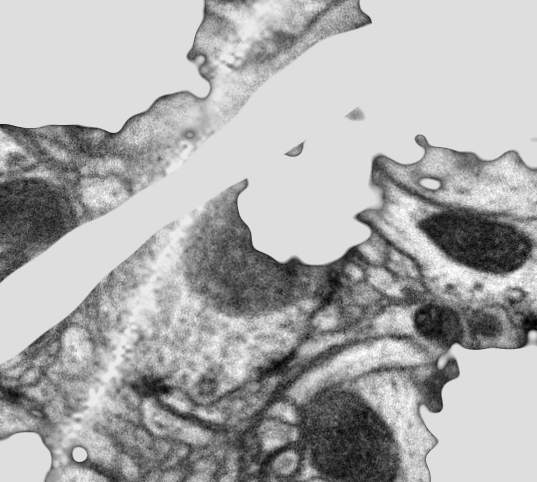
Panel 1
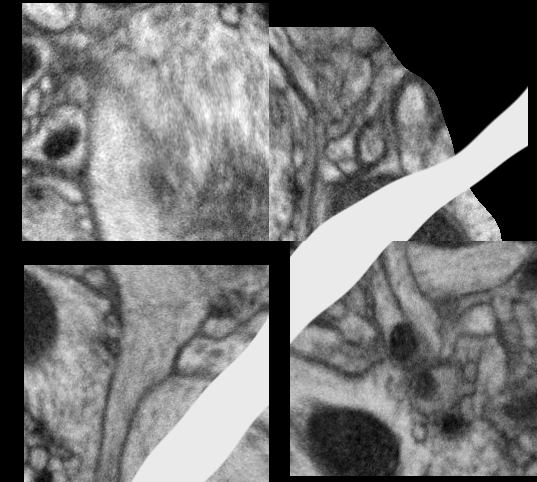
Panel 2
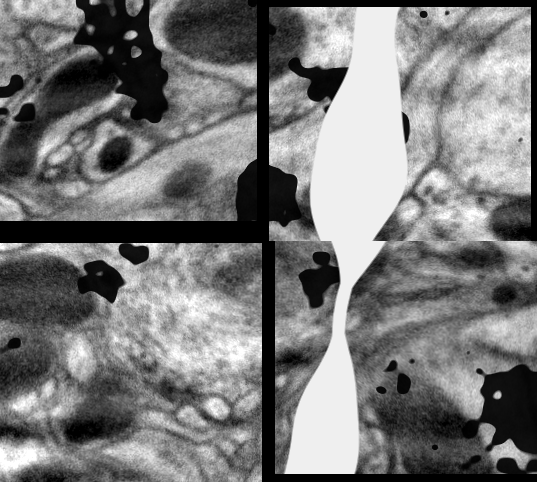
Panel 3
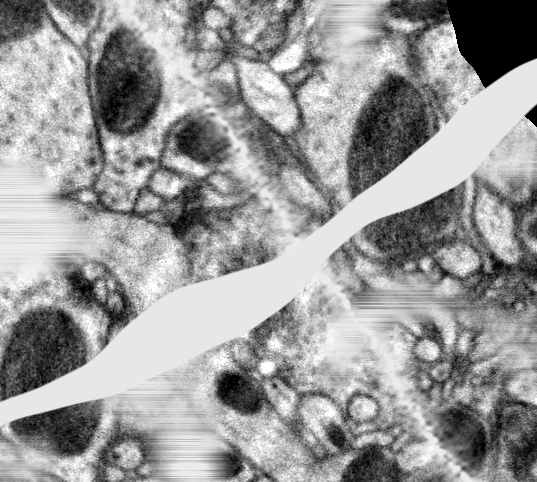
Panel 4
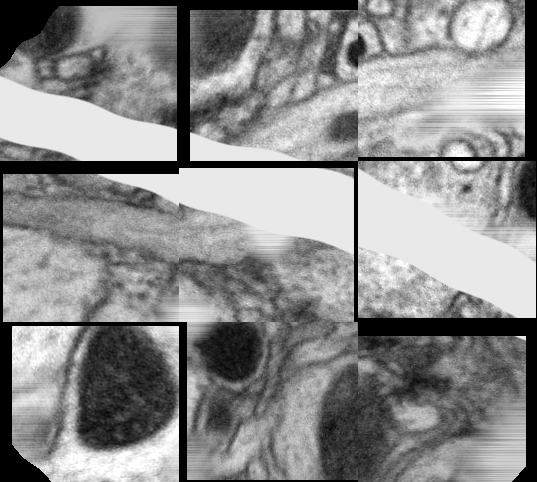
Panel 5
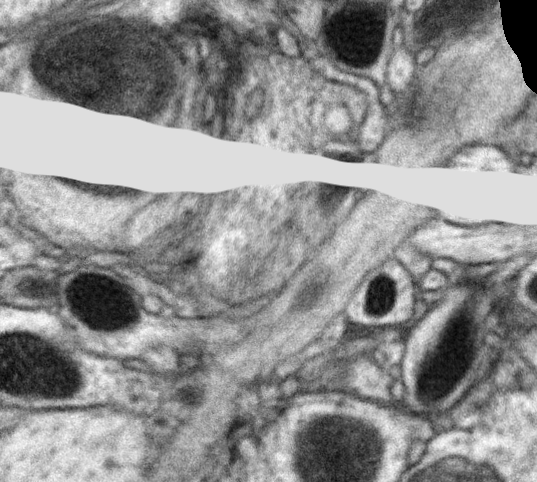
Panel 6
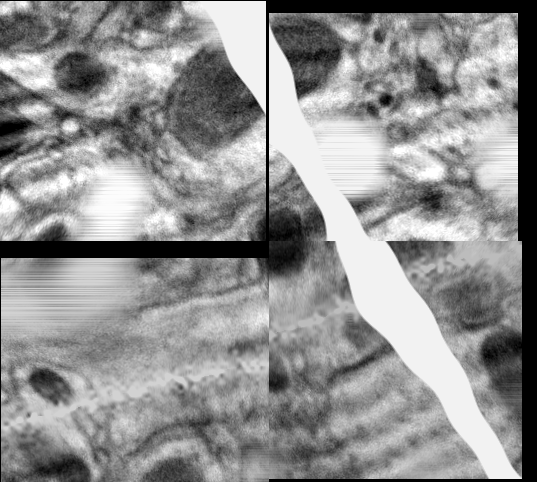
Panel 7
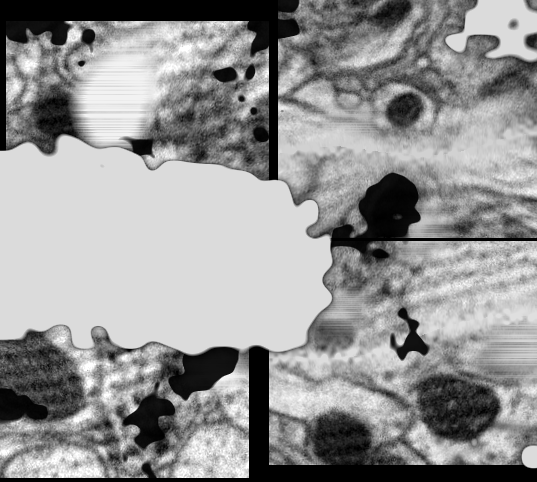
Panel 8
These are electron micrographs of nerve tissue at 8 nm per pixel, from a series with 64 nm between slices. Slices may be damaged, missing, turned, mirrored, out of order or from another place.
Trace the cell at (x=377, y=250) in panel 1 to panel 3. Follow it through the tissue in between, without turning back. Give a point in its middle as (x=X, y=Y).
(x=420, y=236)

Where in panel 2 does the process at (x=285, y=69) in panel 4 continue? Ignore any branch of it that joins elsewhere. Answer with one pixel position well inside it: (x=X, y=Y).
(x=480, y=318)

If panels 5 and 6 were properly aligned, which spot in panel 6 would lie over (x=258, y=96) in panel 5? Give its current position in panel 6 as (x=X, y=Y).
(x=294, y=383)

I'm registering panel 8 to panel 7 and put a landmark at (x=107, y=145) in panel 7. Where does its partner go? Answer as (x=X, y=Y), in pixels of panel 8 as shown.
(x=170, y=105)

